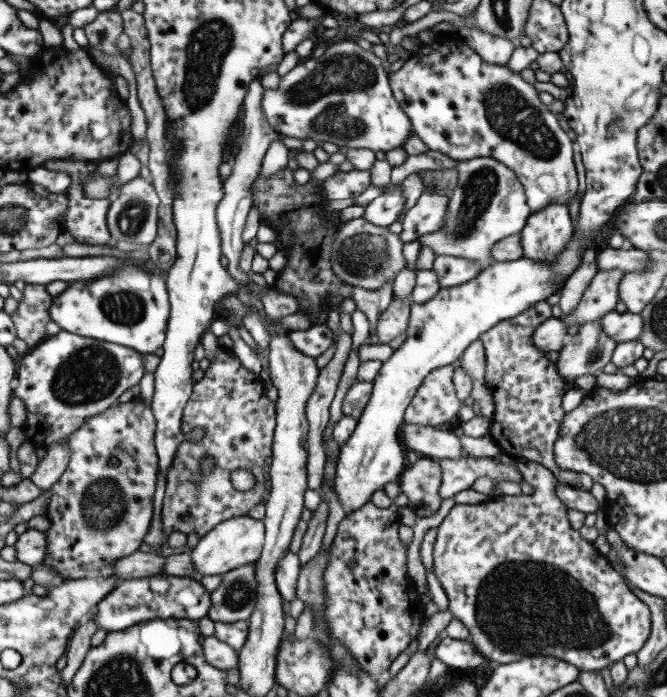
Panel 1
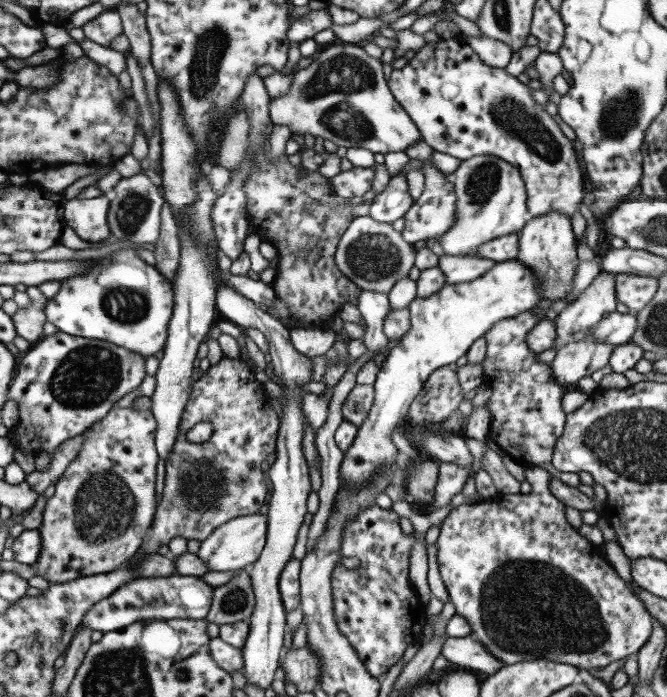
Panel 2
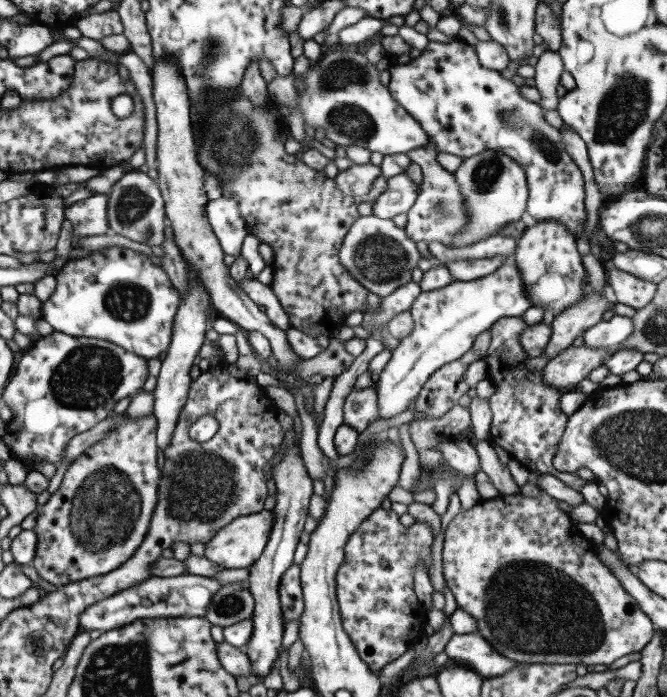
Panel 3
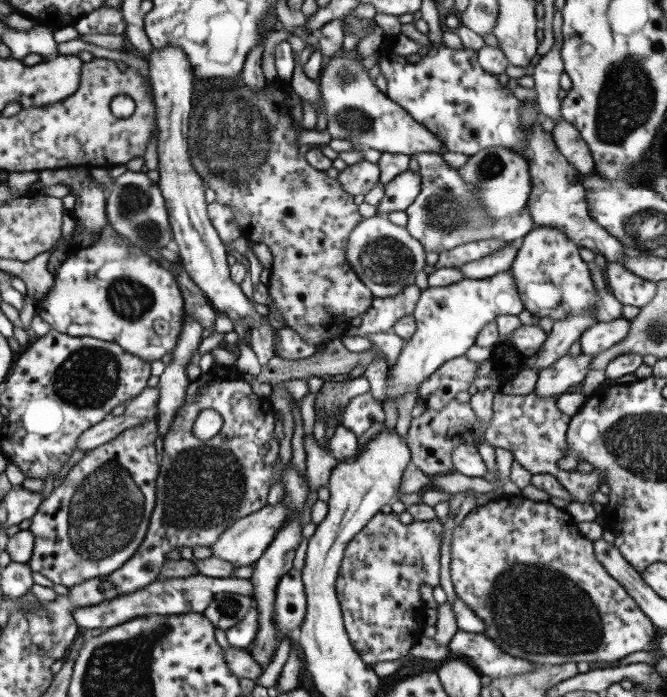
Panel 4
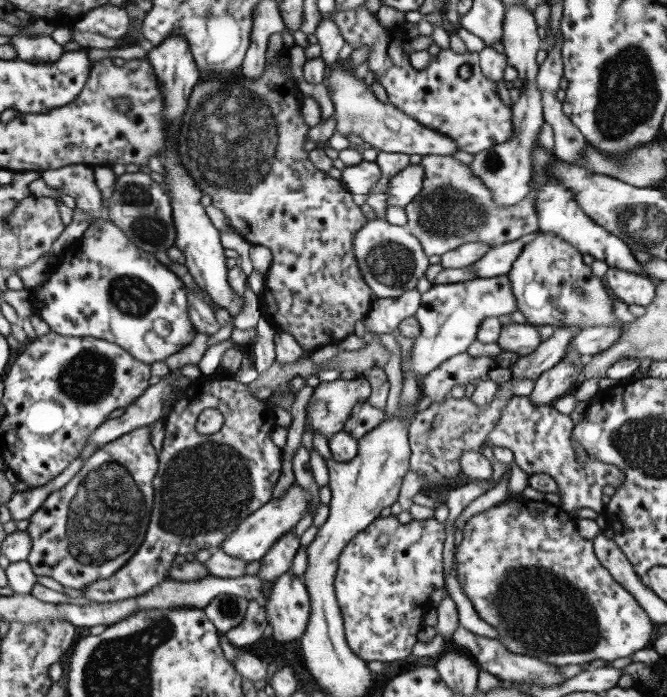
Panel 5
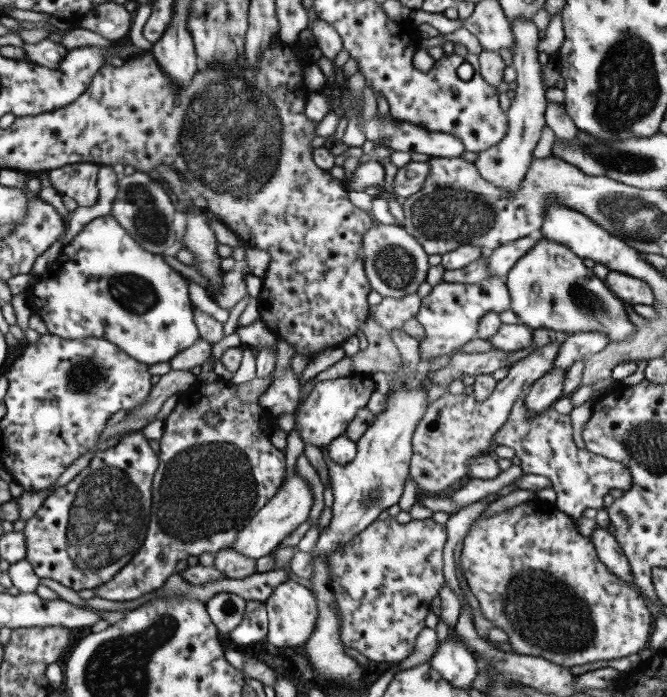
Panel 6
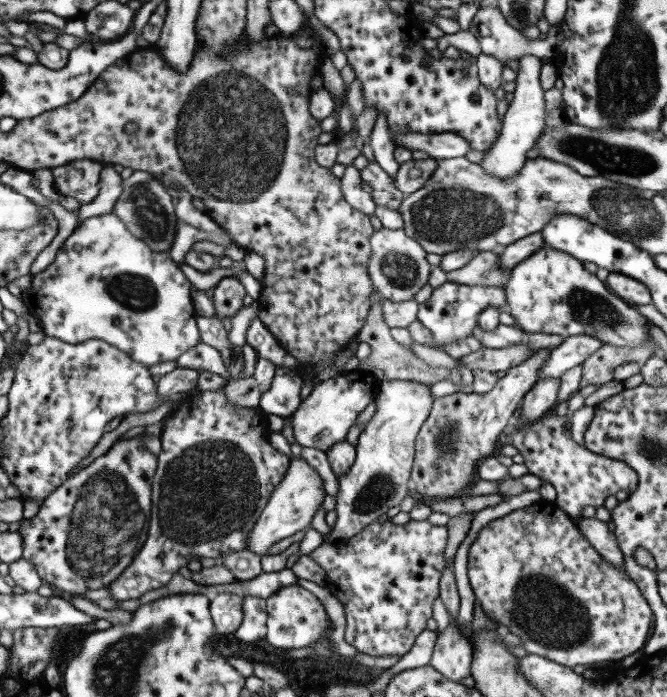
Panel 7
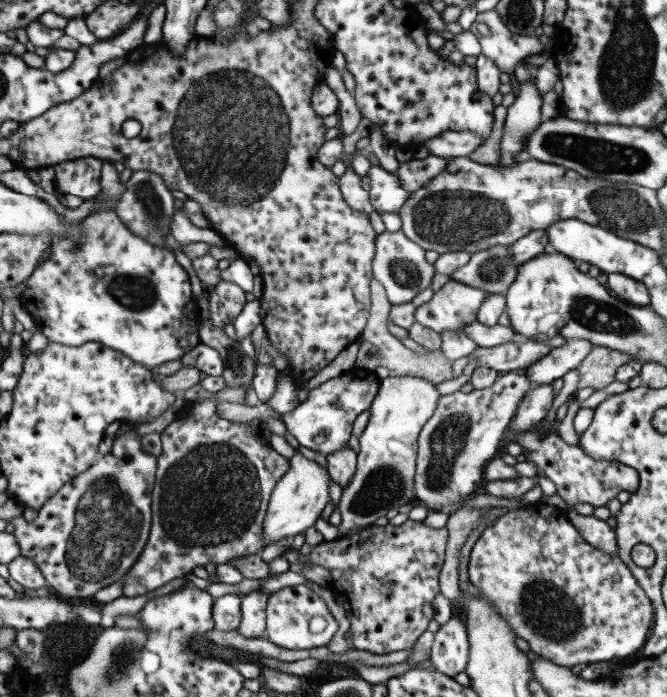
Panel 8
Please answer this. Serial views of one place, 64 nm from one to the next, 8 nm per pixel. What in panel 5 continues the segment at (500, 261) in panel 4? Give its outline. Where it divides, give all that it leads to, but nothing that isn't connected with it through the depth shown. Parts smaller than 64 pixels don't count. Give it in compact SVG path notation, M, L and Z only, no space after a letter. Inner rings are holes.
M533 232L521 236L518 240L492 247L478 262L471 265L476 271L476 278L493 278L507 275L514 261L520 256L522 249L531 240L534 240L536 235L537 232Z

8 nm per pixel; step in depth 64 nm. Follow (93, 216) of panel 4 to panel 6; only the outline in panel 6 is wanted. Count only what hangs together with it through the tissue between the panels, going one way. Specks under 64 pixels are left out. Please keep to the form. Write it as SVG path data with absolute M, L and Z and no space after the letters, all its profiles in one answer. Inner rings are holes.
M77 162L48 171L52 186L62 196L69 196L77 202L78 208L90 208L97 203L99 165Z

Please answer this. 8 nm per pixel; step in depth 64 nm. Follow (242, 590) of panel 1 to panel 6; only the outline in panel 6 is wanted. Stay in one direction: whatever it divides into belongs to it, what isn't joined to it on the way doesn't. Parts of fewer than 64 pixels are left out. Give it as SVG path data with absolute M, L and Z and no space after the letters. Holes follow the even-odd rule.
M219 592L206 602L206 610L219 634L230 634L246 614L247 600L231 592Z

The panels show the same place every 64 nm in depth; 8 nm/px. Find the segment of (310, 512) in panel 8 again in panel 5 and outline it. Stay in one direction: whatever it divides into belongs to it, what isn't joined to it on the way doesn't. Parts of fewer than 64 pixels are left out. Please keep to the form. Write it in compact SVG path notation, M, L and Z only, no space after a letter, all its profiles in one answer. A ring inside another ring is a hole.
M293 483L280 498L270 499L265 506L240 521L240 525L232 531L232 535L228 536L228 539L224 540L224 543L218 549L224 550L232 558L240 558L247 563L261 560L268 553L268 550L277 541L280 541L282 536L294 530L298 522L304 517L307 509L306 496L304 496L302 489L302 487Z

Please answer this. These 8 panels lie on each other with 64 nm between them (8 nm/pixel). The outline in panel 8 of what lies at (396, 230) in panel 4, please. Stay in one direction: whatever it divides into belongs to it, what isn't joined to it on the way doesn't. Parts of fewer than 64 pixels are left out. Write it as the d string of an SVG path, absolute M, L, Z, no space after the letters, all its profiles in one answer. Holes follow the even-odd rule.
M386 230L375 236L372 276L386 290L391 304L411 302L419 292L431 288L435 266L426 261L424 254L425 250L419 244L406 238L406 235L401 230L398 232L388 232Z

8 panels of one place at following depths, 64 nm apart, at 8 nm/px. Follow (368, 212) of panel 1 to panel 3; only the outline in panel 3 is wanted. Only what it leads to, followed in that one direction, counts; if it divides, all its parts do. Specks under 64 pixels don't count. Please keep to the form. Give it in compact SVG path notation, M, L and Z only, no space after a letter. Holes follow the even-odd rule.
M406 172L397 174L387 180L386 190L373 203L373 214L381 219L392 219L397 214L408 212L417 197L417 185Z

